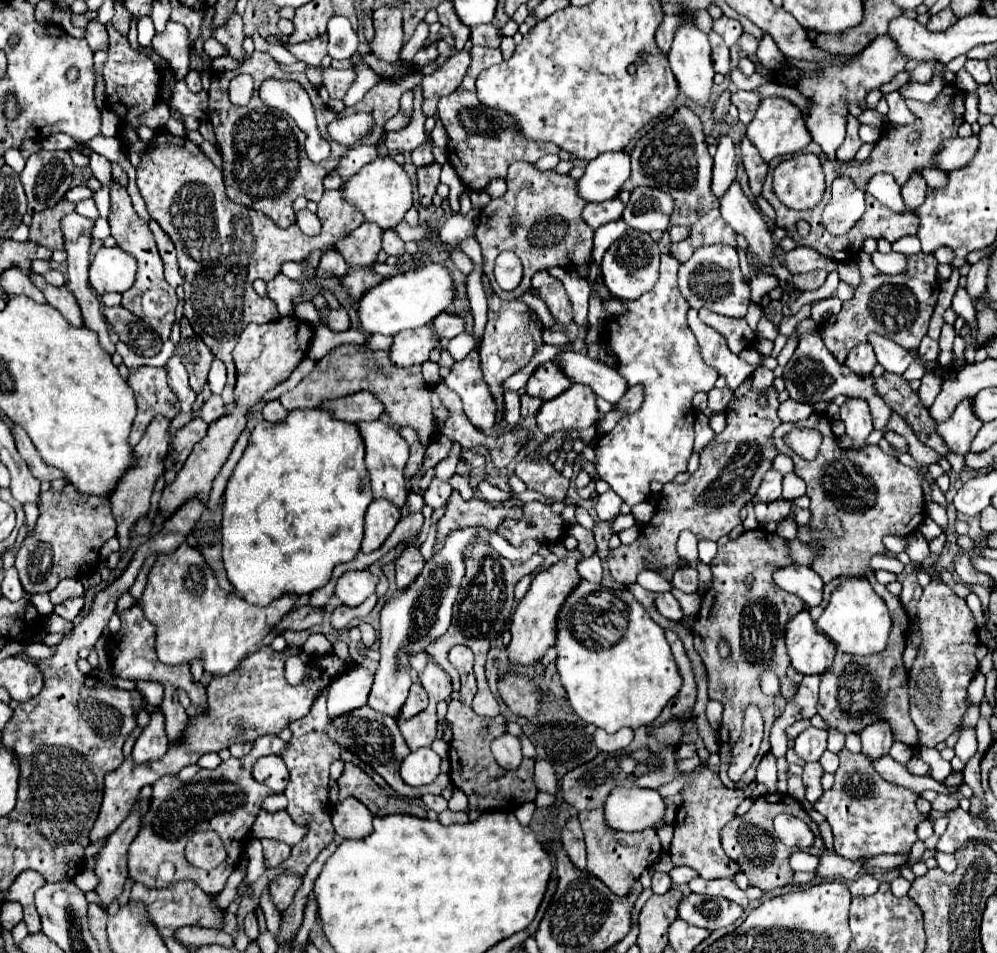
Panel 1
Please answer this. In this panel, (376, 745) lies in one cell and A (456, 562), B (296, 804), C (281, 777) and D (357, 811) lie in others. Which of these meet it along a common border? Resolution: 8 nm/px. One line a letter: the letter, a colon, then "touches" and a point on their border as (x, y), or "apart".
A: touches (381, 712)
B: touches (329, 735)
C: apart
D: apart

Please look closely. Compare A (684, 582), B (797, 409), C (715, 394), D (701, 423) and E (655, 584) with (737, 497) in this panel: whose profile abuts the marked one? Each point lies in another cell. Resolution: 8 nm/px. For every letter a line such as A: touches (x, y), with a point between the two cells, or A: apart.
A: touches (674, 573)
B: touches (777, 413)
C: touches (729, 402)
D: touches (707, 444)
E: touches (661, 575)

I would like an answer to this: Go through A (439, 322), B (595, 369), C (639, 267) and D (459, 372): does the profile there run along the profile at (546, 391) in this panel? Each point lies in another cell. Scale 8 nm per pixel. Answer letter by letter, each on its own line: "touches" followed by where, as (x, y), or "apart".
A: apart
B: touches (563, 373)
C: apart
D: apart

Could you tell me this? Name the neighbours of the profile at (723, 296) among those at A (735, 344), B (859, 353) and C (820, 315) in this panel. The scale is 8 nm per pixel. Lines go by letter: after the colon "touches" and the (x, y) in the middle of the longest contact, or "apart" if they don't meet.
A: touches (720, 314)
B: apart
C: apart

